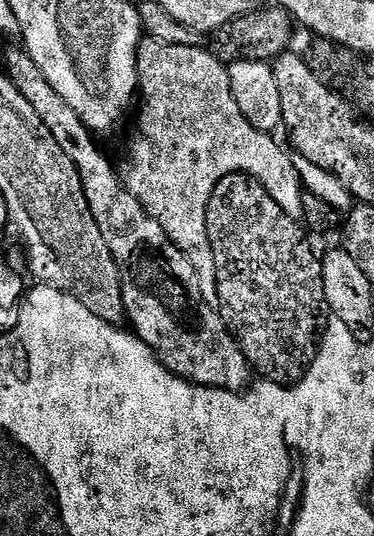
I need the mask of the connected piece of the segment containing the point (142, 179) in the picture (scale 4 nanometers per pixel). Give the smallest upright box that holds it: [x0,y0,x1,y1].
[120,37,354,292]

